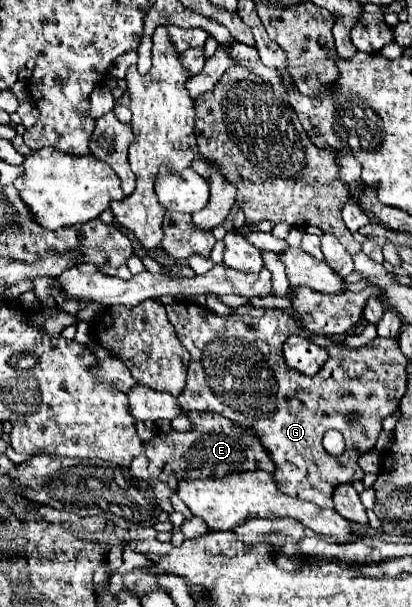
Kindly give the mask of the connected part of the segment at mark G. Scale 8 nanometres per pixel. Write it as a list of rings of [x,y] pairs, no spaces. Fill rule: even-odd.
[[[178,300],[166,306],[166,316],[192,356],[186,388],[178,396],[180,406],[186,412],[224,414],[224,418],[238,426],[250,428],[270,454],[276,466],[272,478],[284,494],[316,502],[320,508],[334,508],[334,488],[364,478],[358,458],[374,448],[382,428],[350,428],[350,416],[340,414],[340,402],[334,402],[334,392],[306,394],[310,392],[306,386],[314,386],[318,378],[290,368],[282,354],[286,338],[296,334],[298,326],[298,320],[290,312],[254,308],[254,314],[250,314],[250,330],[254,330],[254,340],[260,340],[256,348],[258,358],[248,358],[248,304],[238,306],[228,316],[218,316],[204,306]],[[326,430],[338,430],[344,436],[346,452],[342,456],[332,456],[324,450],[322,438]]]

